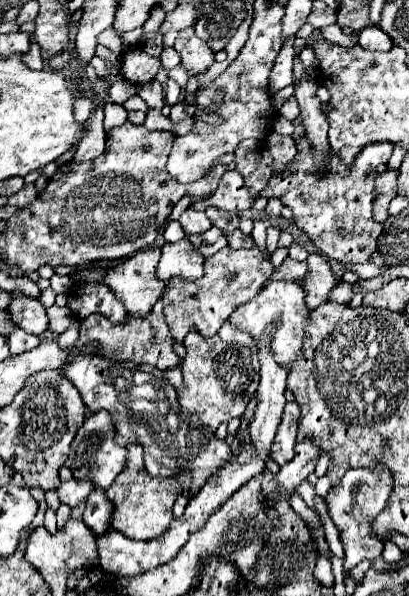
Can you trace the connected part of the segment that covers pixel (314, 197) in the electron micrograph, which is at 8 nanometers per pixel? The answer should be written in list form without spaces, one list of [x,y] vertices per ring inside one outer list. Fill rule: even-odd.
[[[307,135],[297,139],[297,157],[283,171],[275,171],[259,193],[259,197],[279,197],[293,211],[293,221],[315,247],[329,259],[341,263],[369,263],[377,251],[377,237],[383,229],[373,221],[375,179],[387,171],[391,157],[391,143],[371,143],[355,157],[355,163],[347,167],[339,155],[329,151],[327,159],[317,159]]]

